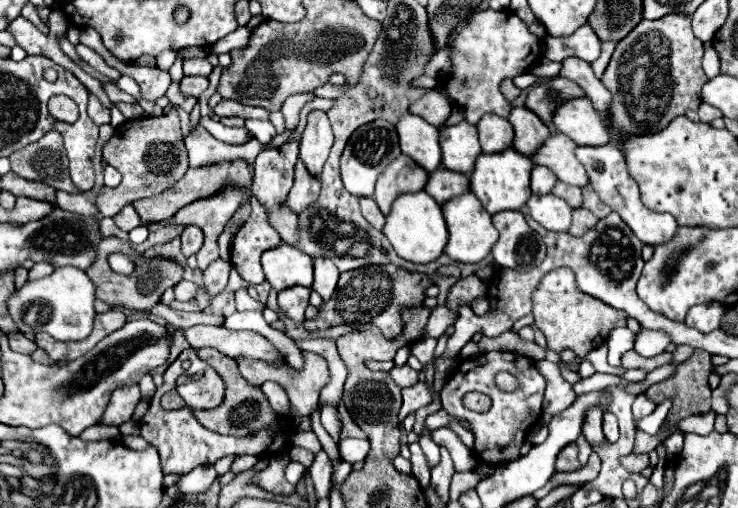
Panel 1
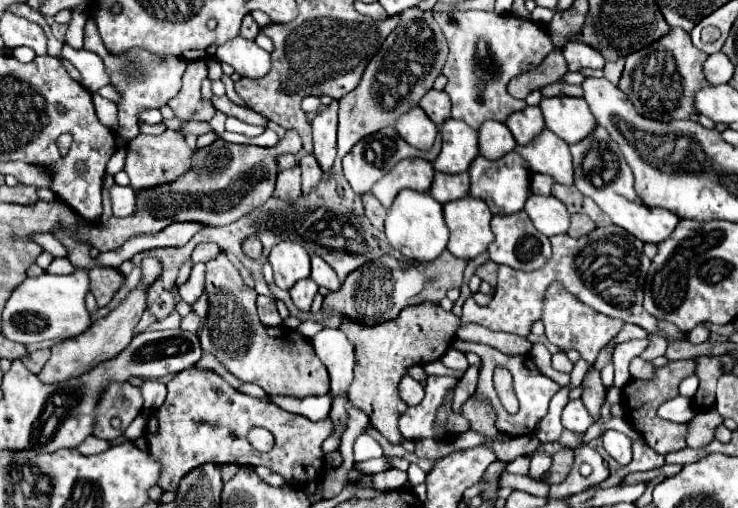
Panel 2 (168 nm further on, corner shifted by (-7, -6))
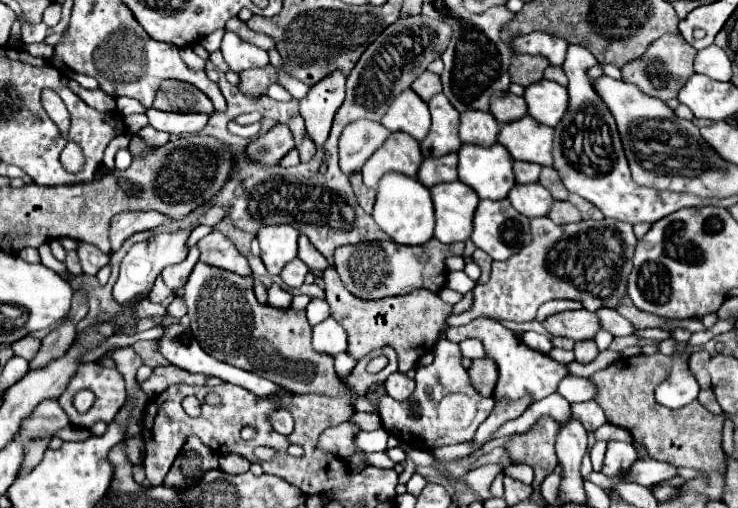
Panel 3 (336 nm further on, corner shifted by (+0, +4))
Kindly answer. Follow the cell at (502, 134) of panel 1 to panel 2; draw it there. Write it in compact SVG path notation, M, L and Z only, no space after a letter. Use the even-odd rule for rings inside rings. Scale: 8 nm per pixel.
M487 121L477 131L479 139L479 153L487 159L499 159L515 149L515 139L505 123Z

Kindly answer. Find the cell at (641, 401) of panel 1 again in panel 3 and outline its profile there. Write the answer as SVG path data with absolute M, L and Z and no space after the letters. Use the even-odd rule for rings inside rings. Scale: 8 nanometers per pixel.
M674 353L674 367L666 381L662 381L656 389L656 401L668 409L680 409L692 403L698 397L698 383L692 377L690 369L684 365L678 353Z

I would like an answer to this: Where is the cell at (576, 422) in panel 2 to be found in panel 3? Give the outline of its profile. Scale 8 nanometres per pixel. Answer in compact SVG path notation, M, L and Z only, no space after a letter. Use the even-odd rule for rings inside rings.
M584 401L584 403L572 403L570 405L572 415L584 425L586 431L594 431L606 423L604 411L596 401Z

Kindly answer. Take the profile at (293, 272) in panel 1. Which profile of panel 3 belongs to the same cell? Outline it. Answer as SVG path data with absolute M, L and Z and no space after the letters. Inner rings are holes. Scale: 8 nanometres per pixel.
M290 225L264 227L256 235L260 243L260 257L270 275L280 275L284 265L298 257L298 233Z

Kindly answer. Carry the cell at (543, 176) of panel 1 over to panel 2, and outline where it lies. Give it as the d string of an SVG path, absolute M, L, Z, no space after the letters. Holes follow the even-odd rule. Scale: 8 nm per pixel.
M535 173L531 175L531 191L535 195L551 195L551 187L553 187L553 179L549 175L541 175L541 173Z

